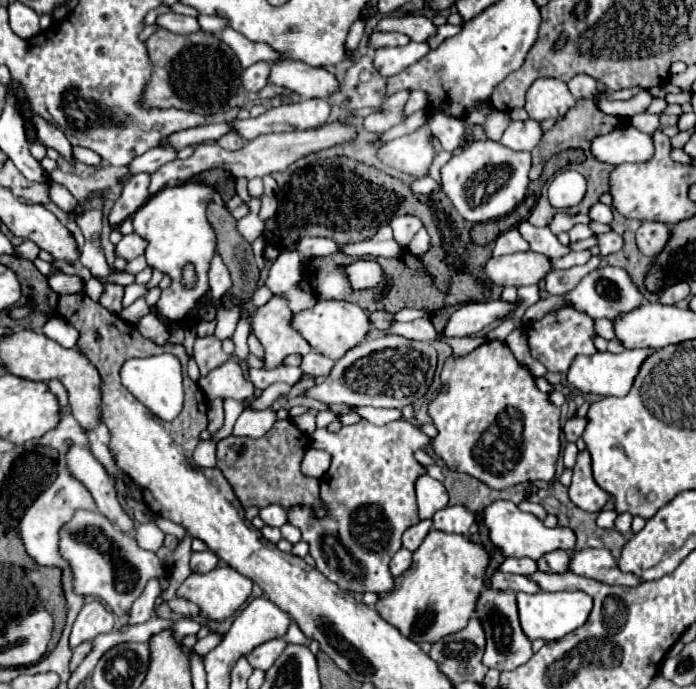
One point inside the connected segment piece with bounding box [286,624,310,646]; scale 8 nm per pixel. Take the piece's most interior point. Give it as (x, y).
(294, 635)

